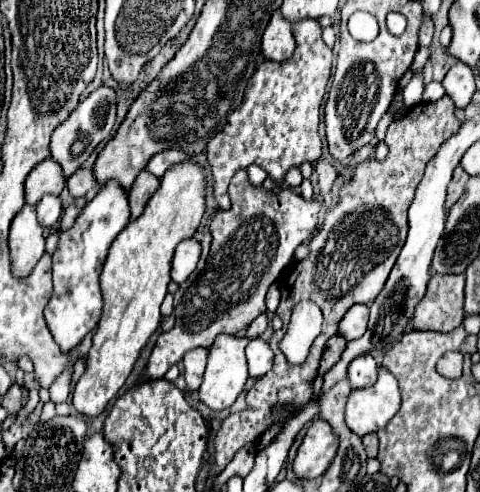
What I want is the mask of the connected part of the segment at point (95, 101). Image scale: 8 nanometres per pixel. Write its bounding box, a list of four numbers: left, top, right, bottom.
[51,87,117,177]

